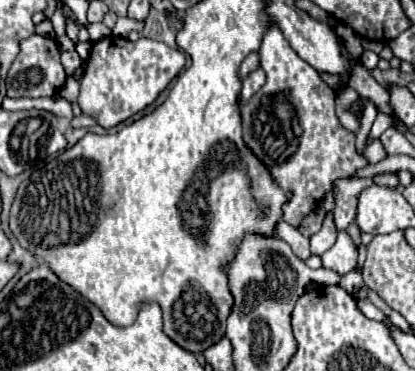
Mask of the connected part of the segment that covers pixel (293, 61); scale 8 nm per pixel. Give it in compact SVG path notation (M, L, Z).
M272 26L268 32L266 32L266 36L264 36L264 42L262 42L262 48L260 48L260 68L266 72L266 84L242 106L242 118L244 118L244 142L246 142L246 146L270 168L270 172L272 172L272 176L276 178L276 182L282 186L282 188L290 188L292 190L292 200L288 202L288 204L284 204L284 220L288 222L288 224L292 224L292 226L298 226L300 222L302 222L302 218L304 216L308 216L320 202L322 202L322 198L324 198L324 194L326 192L330 192L330 188L332 188L332 182L336 180L336 178L346 178L346 176L352 176L358 168L364 168L366 166L366 160L362 160L362 156L356 152L356 146L354 146L354 134L352 132L348 132L342 124L340 124L340 120L338 120L338 116L336 116L336 100L334 100L334 90L320 78L320 74L310 66L310 64L306 64L292 48L290 48L290 44L288 44L288 40L282 36L282 32L280 32L280 28L276 28L276 26Z

